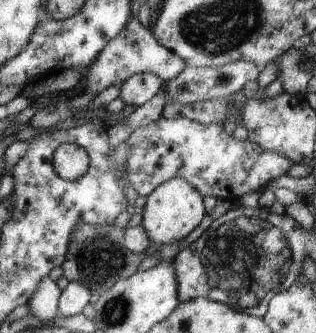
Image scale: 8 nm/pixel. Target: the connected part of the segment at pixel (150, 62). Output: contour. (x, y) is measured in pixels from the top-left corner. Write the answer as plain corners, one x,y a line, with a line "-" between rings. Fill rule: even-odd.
134,18
128,22
128,26
124,26
124,30
119,34
119,37
114,38
104,48
103,52
92,68
88,68
85,72
84,88
80,94
100,94
102,90
107,90
110,86
116,84
123,84
128,81
128,78
135,77
140,72
150,72
156,74
158,78
162,78
164,83
171,81
172,78
183,73
186,69
187,63
184,62
178,54
172,50
167,50
162,44
158,42
148,27
144,27
139,22
139,18

